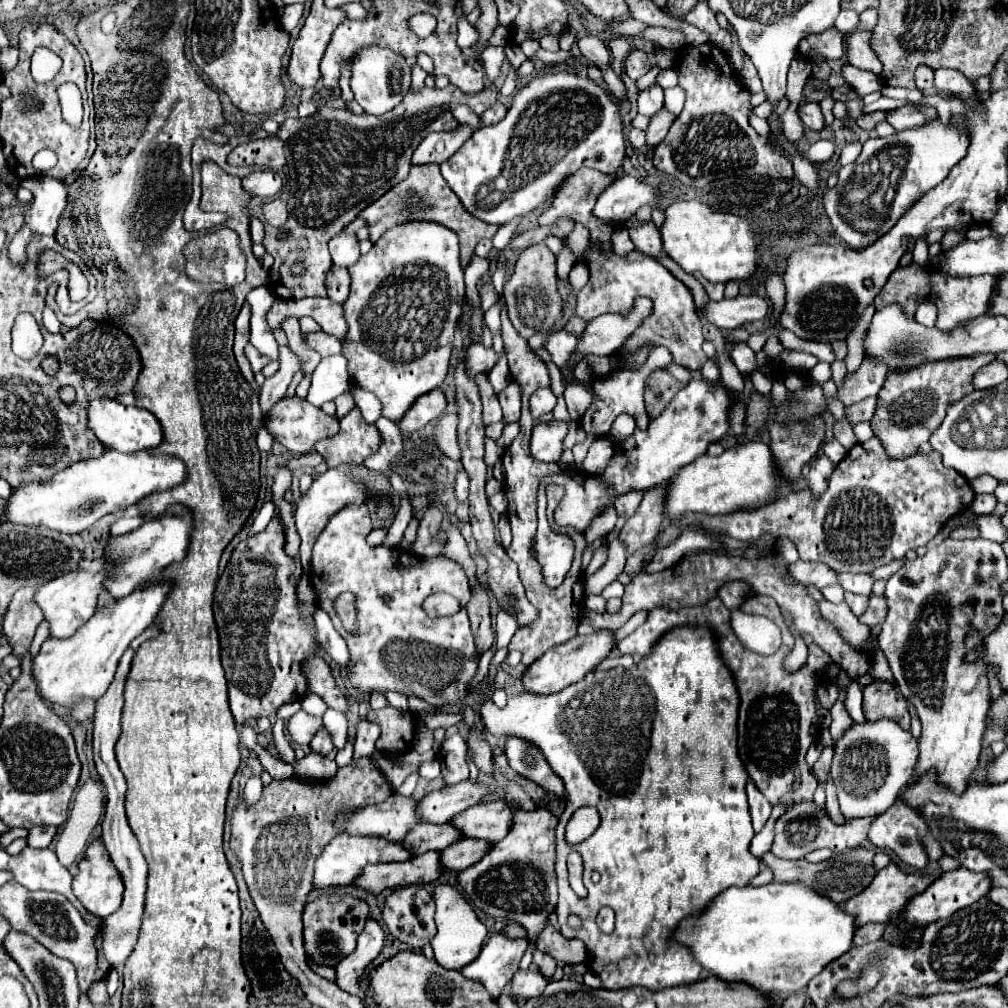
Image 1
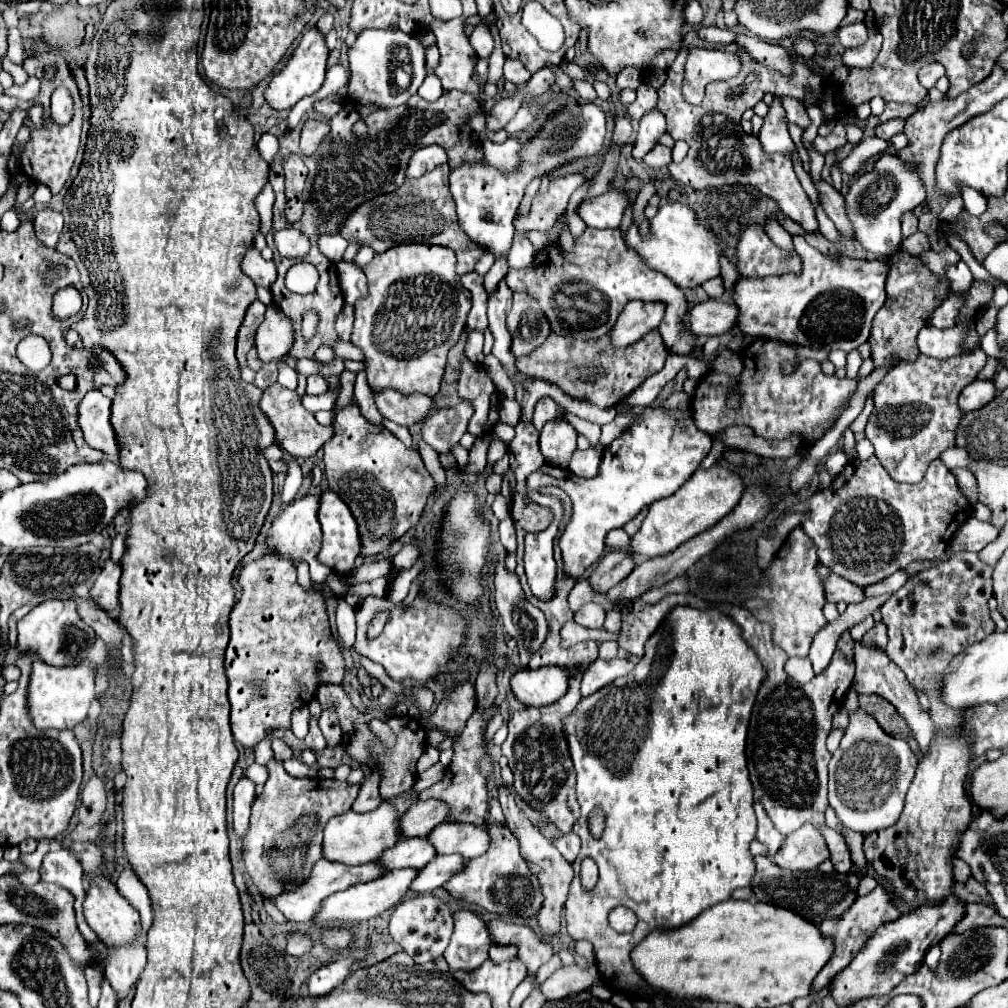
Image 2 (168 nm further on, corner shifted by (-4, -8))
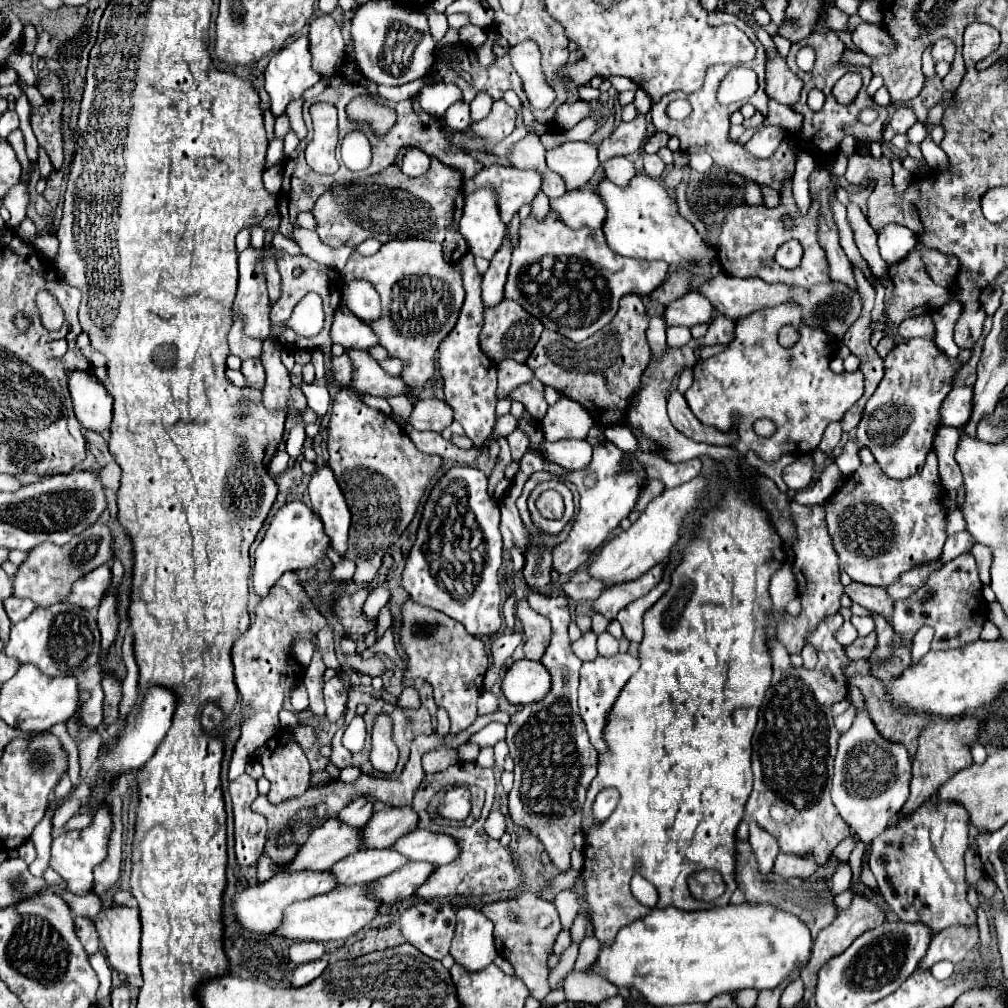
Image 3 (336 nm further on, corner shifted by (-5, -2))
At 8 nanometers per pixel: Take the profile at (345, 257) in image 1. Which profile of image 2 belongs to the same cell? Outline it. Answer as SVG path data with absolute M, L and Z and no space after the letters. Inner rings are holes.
M340 260L336 264L336 270L346 304L354 304L358 298L366 296L366 274L354 260L352 262Z

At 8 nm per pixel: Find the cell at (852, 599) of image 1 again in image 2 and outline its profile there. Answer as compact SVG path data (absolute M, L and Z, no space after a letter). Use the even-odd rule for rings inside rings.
M866 616L862 622L858 622L856 626L850 628L850 636L852 636L854 640L860 640L872 626L874 626L874 618L872 618L872 616Z

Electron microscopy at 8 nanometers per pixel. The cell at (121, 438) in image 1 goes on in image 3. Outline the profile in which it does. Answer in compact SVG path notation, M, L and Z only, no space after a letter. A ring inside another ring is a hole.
M85 370L69 372L69 392L77 420L95 432L103 432L111 424L111 394L105 386Z

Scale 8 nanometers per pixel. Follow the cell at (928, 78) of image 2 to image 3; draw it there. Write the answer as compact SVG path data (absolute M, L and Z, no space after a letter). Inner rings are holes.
M941 38L933 44L933 60L939 62L939 60L945 60L945 62L953 62L953 56L955 56L955 44L947 38Z

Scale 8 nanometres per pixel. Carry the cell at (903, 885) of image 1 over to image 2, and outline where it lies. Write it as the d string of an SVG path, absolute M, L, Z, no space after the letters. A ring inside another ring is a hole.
M876 886L870 894L866 896L860 896L854 906L850 906L850 910L846 910L846 914L842 914L840 918L830 918L826 922L822 922L822 934L826 936L832 936L836 940L836 952L834 952L834 958L832 962L826 964L826 968L822 968L822 974L818 974L818 978L814 980L814 990L820 990L828 984L830 978L834 978L834 974L838 974L840 970L844 970L852 960L854 956L858 954L858 950L862 950L862 946L866 944L866 940L876 932L876 928L884 922L890 922L890 920L896 920L900 916L900 910L898 906L894 904L892 896L886 892L886 888L882 886Z

